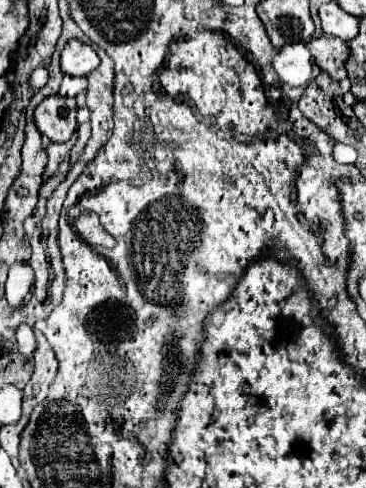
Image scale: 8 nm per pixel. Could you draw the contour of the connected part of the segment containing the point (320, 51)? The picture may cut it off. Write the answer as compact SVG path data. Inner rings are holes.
M321 36L321 38L309 40L307 48L313 54L315 62L319 64L319 68L329 72L329 76L333 80L339 82L339 80L347 78L347 70L345 70L345 62L347 62L347 56L349 56L347 42L343 42L339 38Z

